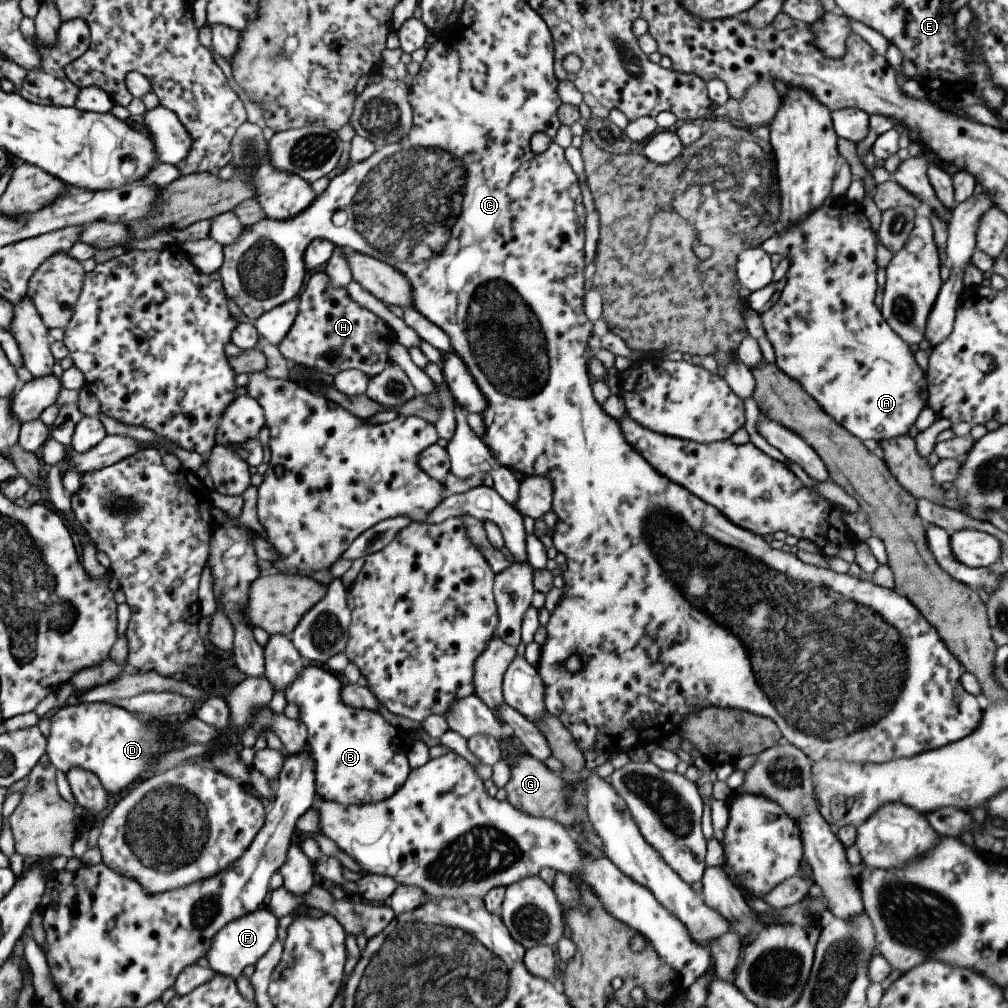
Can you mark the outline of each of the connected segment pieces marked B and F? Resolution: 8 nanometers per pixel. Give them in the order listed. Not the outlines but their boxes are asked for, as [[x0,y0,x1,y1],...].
[[283,662,411,806],[204,905,278,980]]

